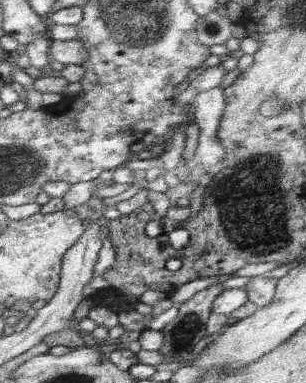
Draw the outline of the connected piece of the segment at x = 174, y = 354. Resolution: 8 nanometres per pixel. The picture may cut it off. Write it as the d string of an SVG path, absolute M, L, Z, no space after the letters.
M222 283L196 293L179 307L179 314L162 331L164 347L159 351L167 358L184 358L200 347L207 334L207 322L213 315L214 302L224 293Z

